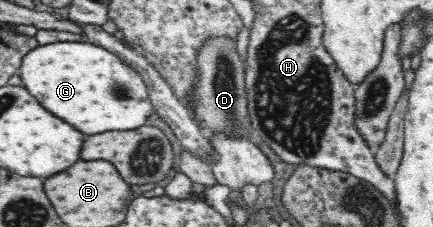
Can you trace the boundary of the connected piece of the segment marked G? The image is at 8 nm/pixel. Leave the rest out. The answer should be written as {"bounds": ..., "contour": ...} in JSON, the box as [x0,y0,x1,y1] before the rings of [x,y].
{"bounds":[18,38,153,134],"contour":[[[59,38],[52,44],[38,45],[22,57],[18,72],[22,86],[50,110],[56,118],[70,122],[82,134],[100,134],[108,130],[134,130],[144,126],[142,120],[148,120],[152,114],[153,106],[149,92],[141,74],[131,66],[126,66],[122,59],[114,56],[112,52],[79,38]]]}

